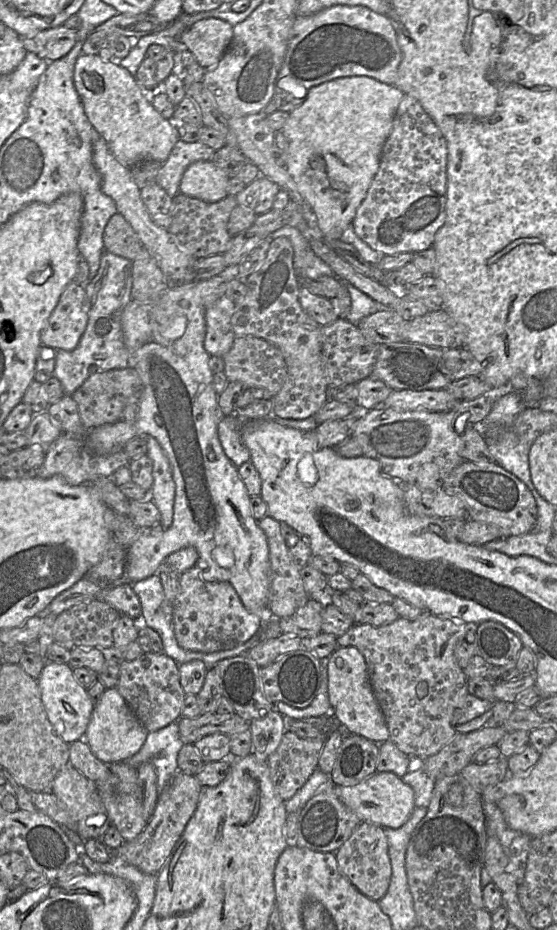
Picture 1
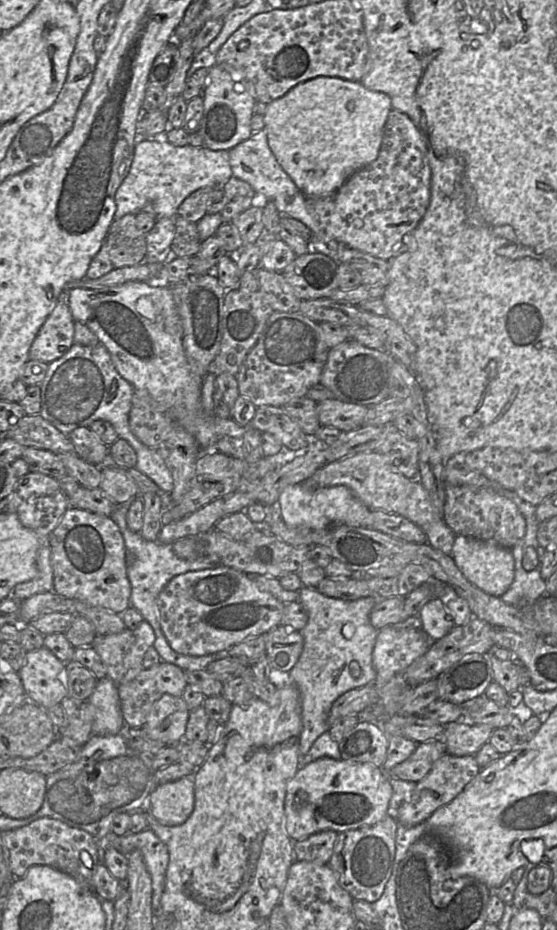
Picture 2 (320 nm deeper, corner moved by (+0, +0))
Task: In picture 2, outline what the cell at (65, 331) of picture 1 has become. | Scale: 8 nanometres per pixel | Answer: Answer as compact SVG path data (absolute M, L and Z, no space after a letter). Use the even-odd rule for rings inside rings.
M58 300L29 351L29 359L49 364L65 355L74 344L75 320L66 300Z

